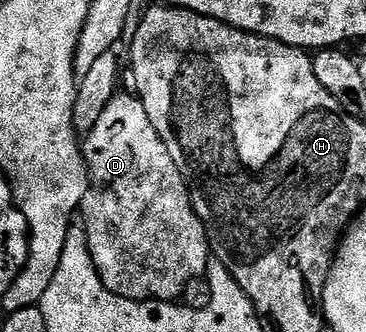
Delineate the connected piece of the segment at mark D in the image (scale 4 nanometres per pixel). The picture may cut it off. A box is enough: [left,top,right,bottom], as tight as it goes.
[80,93,212,301]

